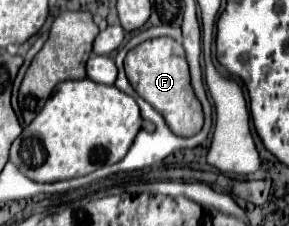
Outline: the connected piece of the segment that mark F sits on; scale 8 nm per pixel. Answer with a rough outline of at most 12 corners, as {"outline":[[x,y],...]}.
{"outline":[[182,45],[128,51],[130,85],[182,137],[204,125]]}

